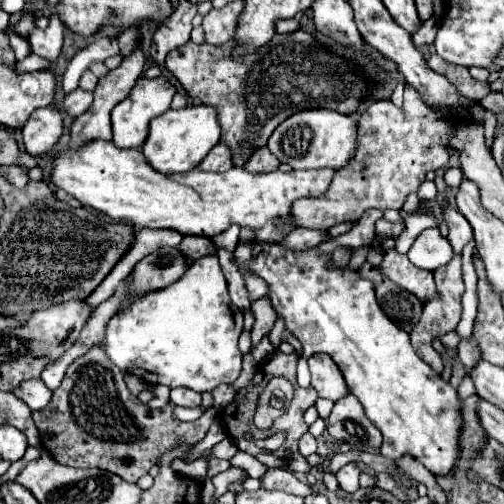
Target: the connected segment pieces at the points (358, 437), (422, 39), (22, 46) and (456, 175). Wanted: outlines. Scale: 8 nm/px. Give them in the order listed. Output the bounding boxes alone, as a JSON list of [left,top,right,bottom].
[[326,394,382,452],[412,18,438,48],[4,28,30,60],[444,168,462,188]]

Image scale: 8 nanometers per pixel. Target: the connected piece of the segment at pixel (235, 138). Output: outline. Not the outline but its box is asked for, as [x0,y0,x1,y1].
[166,32,366,168]

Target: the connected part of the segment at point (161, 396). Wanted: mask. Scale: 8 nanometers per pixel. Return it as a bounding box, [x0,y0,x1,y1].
[148,386,170,408]

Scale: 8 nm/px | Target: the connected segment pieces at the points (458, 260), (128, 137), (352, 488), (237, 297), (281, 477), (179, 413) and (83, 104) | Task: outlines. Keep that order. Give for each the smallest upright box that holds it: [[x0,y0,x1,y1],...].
[[412,254,464,374],[112,78,176,148],[336,464,360,494],[218,248,250,310],[262,468,312,496],[174,406,208,422],[62,88,92,116]]

